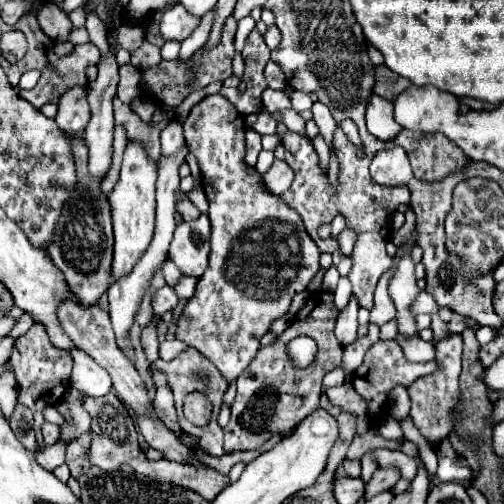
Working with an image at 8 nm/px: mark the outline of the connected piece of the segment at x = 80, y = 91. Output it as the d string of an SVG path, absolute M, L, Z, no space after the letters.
M70 88L62 94L58 102L58 116L56 124L62 132L82 132L88 126L88 100L86 100L86 88Z

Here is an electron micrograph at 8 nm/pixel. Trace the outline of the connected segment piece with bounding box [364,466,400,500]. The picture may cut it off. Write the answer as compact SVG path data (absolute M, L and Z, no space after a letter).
M380 466L380 468L374 472L374 476L370 478L370 482L366 484L364 500L380 494L382 490L392 488L398 480L400 480L400 470L398 470L398 468L382 468L382 466Z

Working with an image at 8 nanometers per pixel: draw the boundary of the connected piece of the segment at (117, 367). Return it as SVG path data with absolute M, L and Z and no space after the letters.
M66 302L66 304L60 304L58 306L58 318L66 330L66 334L72 338L72 342L76 346L80 346L80 350L84 350L86 354L90 354L112 378L112 388L116 392L118 398L122 398L122 402L126 406L130 406L130 410L134 414L154 414L154 406L148 402L148 392L144 388L144 382L142 378L138 376L134 364L120 352L118 344L116 344L116 338L114 338L114 332L112 332L112 326L110 326L110 316L108 312L100 310L98 306L78 306L78 304L72 304L72 302Z

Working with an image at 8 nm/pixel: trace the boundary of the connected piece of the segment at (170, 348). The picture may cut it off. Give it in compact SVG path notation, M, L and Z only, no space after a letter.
M166 340L166 342L160 344L160 358L162 358L162 360L172 360L172 358L176 358L184 348L186 348L186 344L180 342L180 340L172 340L172 342Z

